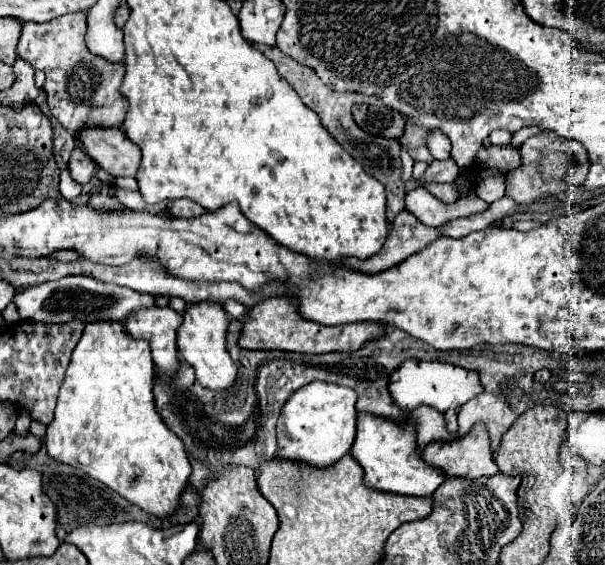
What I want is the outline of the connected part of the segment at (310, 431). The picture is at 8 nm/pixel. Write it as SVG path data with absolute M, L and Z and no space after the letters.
M315 381L301 387L291 401L285 403L277 423L277 459L309 465L313 469L327 469L339 461L355 439L355 401L351 387Z

